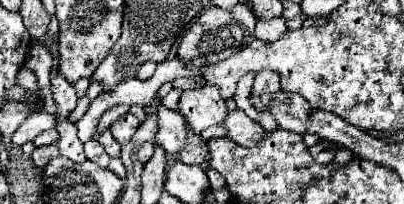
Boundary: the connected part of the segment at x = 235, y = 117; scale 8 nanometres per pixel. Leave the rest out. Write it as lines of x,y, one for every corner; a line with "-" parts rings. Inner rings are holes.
242,110
228,112
224,126
228,130
228,138
246,148
256,146
258,142
262,142
266,138
266,130
252,118
248,118

